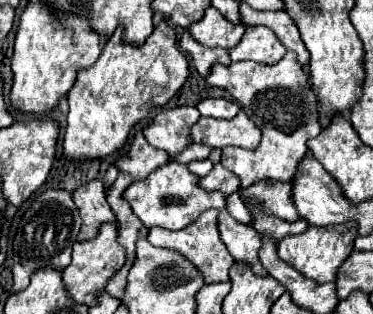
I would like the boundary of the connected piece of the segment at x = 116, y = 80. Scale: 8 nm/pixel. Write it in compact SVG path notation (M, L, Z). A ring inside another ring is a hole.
M159 20L153 34L147 38L147 42L141 48L129 46L121 42L121 28L111 36L111 40L105 42L103 54L99 60L91 66L81 70L77 74L77 84L71 88L67 100L69 100L69 116L67 116L67 128L65 128L65 140L63 140L63 158L71 160L75 164L93 160L93 158L105 158L121 150L127 142L127 136L131 128L141 120L141 106L155 96L155 90L179 90L183 82L189 76L187 58L175 48L175 32L165 20ZM161 50L167 52L165 64L171 72L167 86L157 88L147 82L147 72L161 54Z

